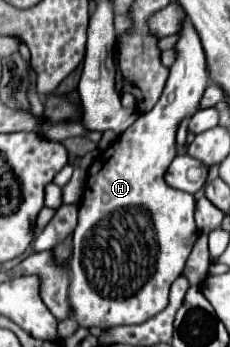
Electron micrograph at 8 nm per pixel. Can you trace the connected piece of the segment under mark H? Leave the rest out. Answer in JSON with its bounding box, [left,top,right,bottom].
[69,20,209,328]

